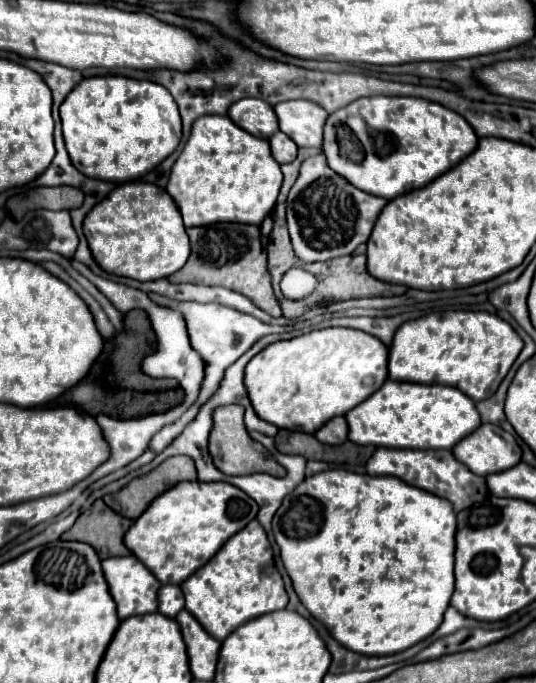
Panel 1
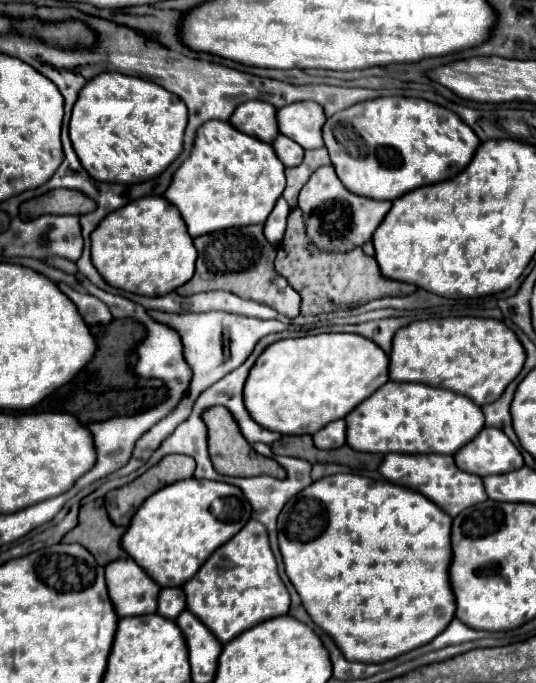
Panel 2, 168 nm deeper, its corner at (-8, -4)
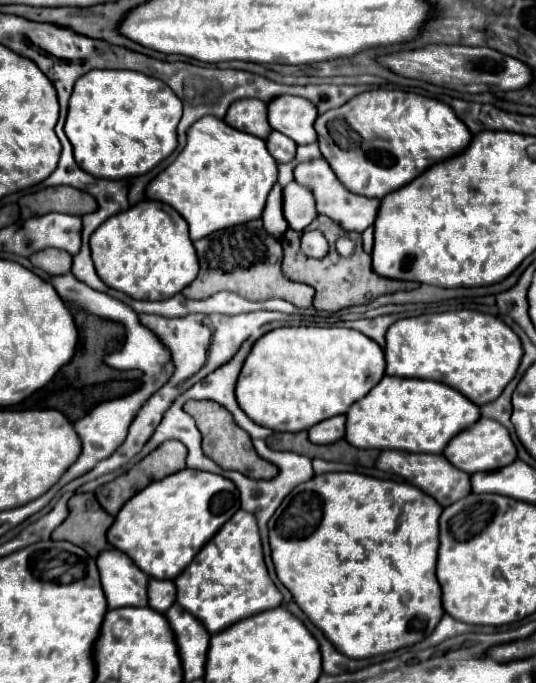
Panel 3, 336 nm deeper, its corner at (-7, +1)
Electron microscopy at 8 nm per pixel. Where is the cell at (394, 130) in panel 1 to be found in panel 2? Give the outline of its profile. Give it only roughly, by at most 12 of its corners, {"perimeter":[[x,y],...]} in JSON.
{"perimeter":[[388,96],[330,116],[340,182],[396,200],[454,178],[480,146],[434,102]]}

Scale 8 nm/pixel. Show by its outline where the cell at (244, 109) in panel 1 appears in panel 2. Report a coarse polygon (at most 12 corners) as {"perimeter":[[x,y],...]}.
{"perimeter":[[240,104],[230,124],[268,144],[278,136],[276,108]]}

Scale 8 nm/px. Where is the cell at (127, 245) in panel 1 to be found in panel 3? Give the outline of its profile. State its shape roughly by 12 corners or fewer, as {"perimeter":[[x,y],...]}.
{"perimeter":[[143,199],[91,235],[103,283],[159,301],[199,271],[185,219]]}

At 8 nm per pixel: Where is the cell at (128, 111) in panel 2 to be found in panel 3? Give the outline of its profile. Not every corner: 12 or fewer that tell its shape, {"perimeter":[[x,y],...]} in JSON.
{"perimeter":[[137,71],[77,79],[65,135],[99,179],[177,149],[181,99]]}

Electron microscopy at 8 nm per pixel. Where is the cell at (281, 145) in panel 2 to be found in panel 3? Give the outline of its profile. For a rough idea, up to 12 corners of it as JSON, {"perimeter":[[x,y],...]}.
{"perimeter":[[279,131],[267,137],[277,163],[293,161],[297,143]]}

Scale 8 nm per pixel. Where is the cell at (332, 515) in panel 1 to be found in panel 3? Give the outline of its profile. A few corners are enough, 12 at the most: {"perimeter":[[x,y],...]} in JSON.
{"perimeter":[[361,473],[269,521],[279,581],[351,659],[431,635],[443,507]]}

